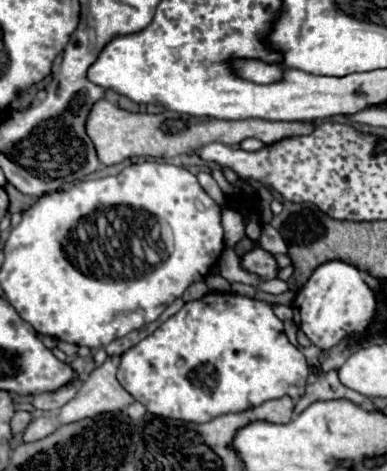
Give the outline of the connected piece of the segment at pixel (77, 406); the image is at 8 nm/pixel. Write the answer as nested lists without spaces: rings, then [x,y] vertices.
[[[108,357],[98,369],[88,375],[76,397],[60,407],[60,425],[82,421],[86,417],[96,417],[100,413],[122,411],[130,403],[134,403],[134,397],[116,381],[118,363],[120,357]]]

